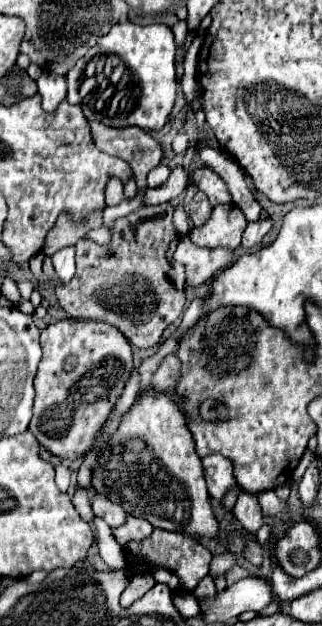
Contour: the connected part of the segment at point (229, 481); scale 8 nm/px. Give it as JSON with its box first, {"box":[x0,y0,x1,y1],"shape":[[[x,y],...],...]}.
{"box":[203,455,235,499],"shape":[[[223,455],[203,457],[203,469],[207,479],[207,489],[213,499],[223,499],[223,495],[235,485],[233,465]]]}

